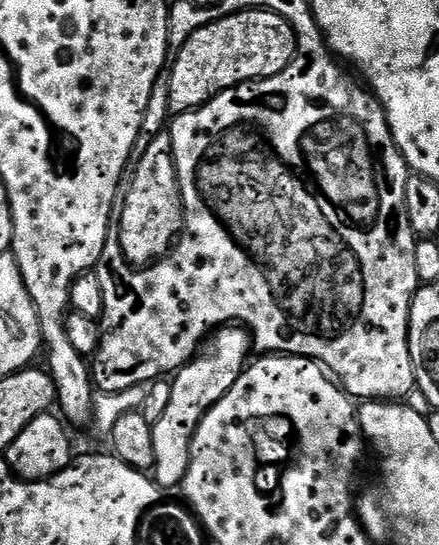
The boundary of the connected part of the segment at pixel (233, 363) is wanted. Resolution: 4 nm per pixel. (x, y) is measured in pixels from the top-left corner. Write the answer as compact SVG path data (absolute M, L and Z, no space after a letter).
M220 327L210 334L205 352L188 361L170 378L173 395L169 399L169 407L161 414L161 419L157 419L157 423L151 426L155 464L153 480L160 489L178 490L182 486L185 471L189 469L193 435L201 419L230 391L233 383L237 383L252 353L251 335L246 328Z

